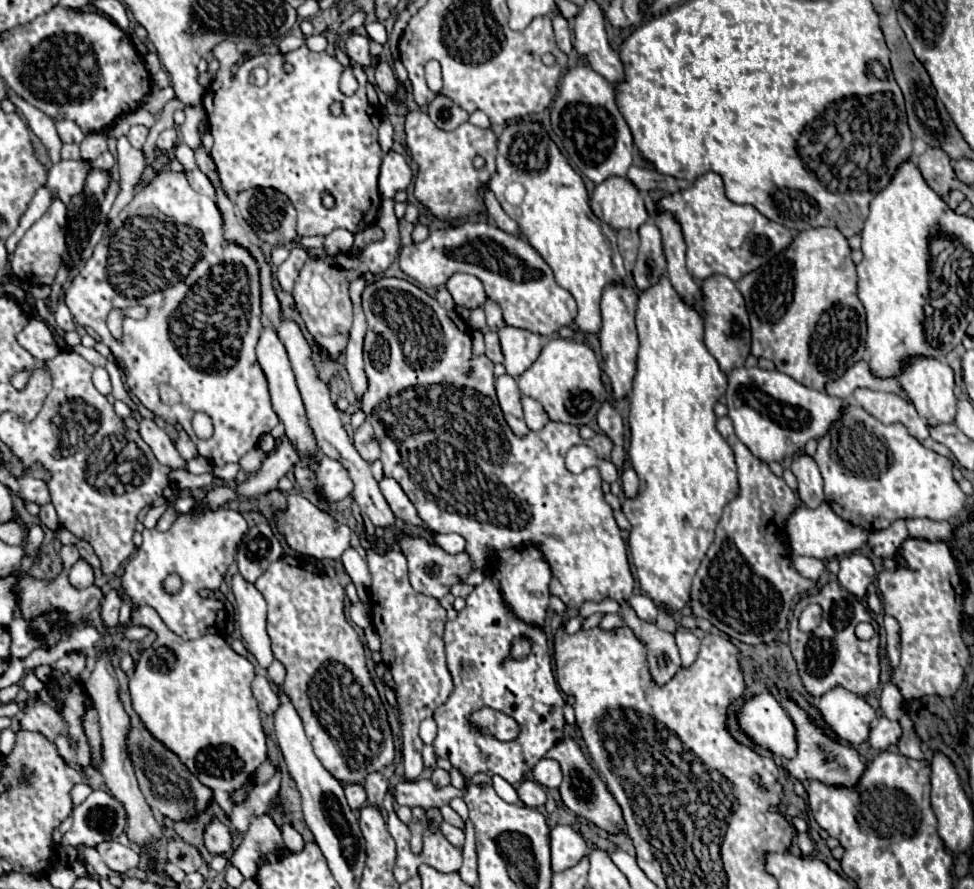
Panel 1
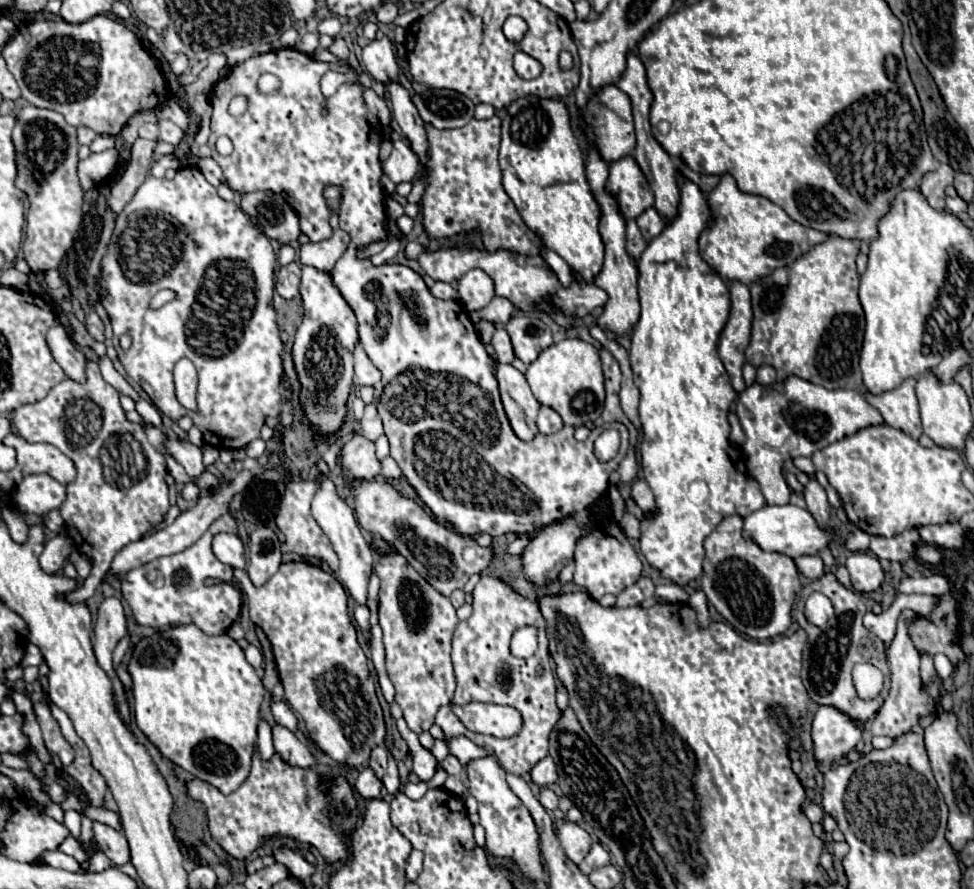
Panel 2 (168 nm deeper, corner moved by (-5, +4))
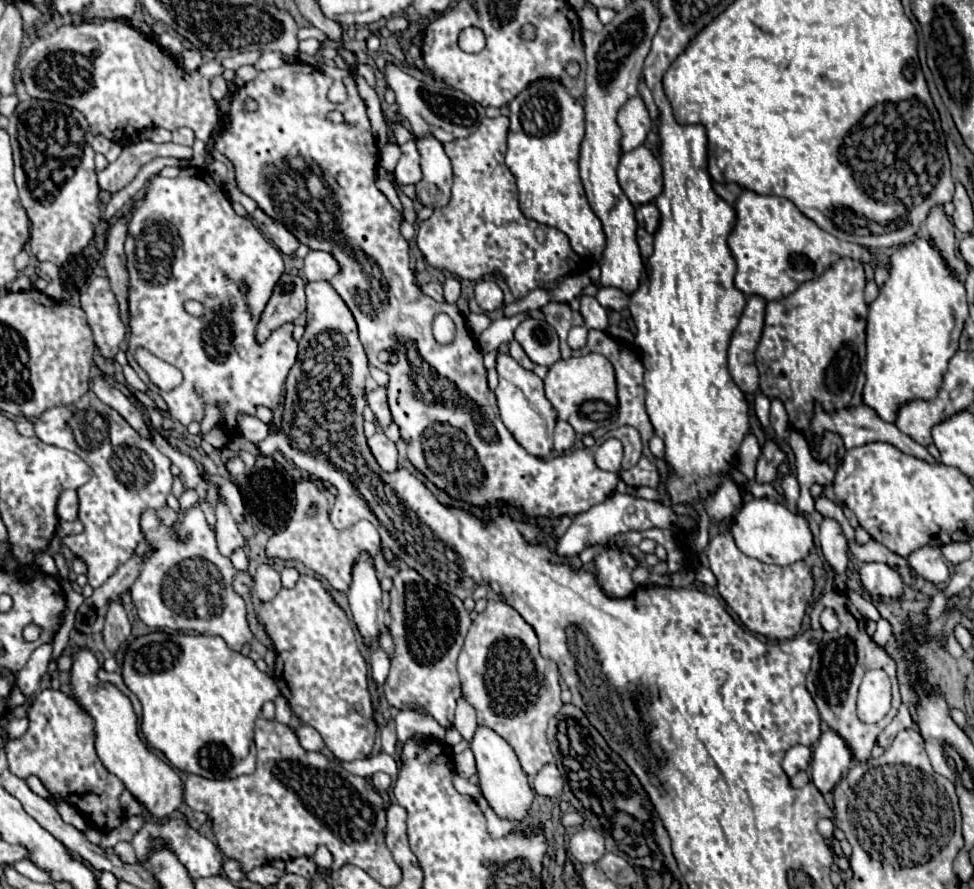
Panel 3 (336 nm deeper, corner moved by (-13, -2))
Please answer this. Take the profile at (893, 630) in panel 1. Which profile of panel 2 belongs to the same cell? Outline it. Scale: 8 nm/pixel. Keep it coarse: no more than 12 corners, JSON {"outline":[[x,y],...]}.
{"outline":[[899,616],[887,648],[891,690],[871,722],[899,738],[935,708],[921,690],[919,658]]}

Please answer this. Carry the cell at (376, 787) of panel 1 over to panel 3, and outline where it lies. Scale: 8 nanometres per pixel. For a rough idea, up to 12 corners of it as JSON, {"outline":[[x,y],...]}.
{"outline":[[389,718],[381,730],[381,750],[395,754],[395,720]]}

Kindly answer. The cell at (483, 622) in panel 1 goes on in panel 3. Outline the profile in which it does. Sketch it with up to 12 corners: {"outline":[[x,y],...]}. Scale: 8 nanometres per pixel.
{"outline":[[503,600],[469,628],[457,670],[477,722],[529,776],[553,762],[545,730],[559,670]]}

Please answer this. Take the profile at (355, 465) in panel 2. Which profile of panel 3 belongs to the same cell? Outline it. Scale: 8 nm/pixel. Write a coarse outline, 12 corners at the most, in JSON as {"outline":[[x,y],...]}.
{"outline":[[383,432],[367,442],[385,472],[397,468],[397,448]]}

